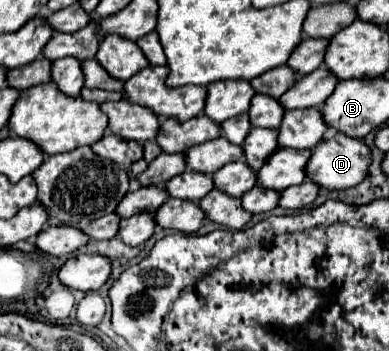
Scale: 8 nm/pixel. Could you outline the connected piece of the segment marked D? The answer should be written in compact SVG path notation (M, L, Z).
M336 134L336 138L318 144L312 152L312 158L306 166L306 176L308 180L314 180L316 184L328 188L328 190L346 190L350 186L358 186L358 182L362 182L362 178L366 178L368 168L370 168L372 156L370 156L370 148L356 138L350 138L346 134Z

